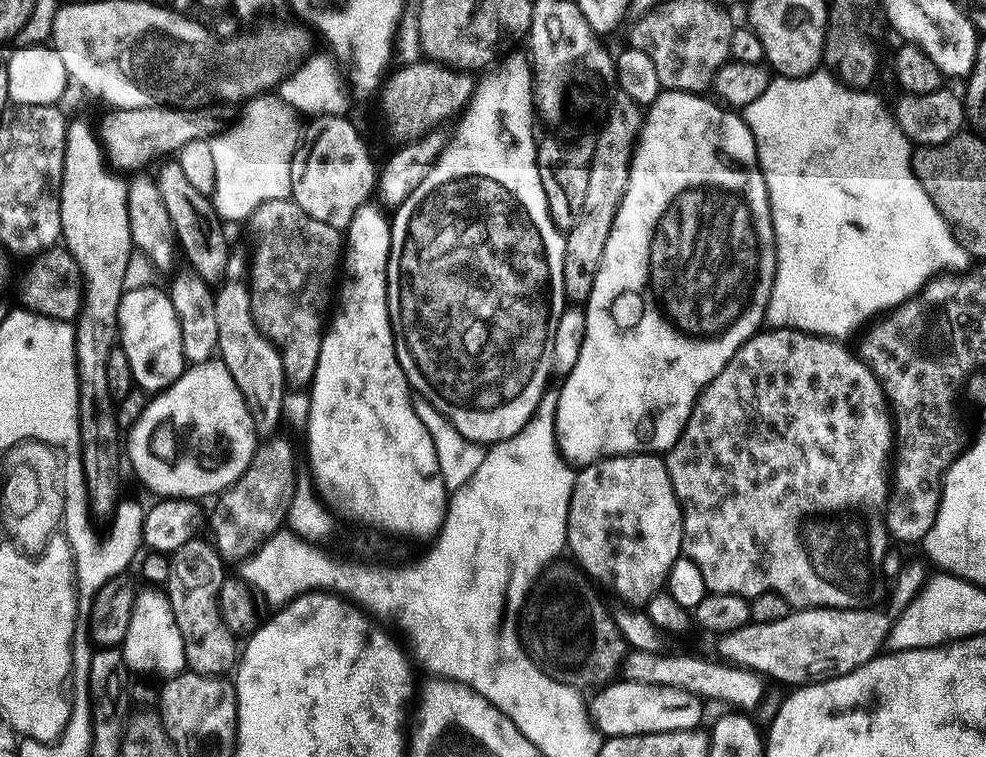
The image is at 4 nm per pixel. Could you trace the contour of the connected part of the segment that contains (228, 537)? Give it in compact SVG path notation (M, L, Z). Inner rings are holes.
M281 434L265 439L257 447L251 467L240 475L236 483L219 493L216 509L210 512L214 547L221 557L229 558L242 548L255 545L262 537L281 531L288 518L288 508L296 484L296 452ZM220 500L220 501L219 501ZM216 539L216 540L215 540Z

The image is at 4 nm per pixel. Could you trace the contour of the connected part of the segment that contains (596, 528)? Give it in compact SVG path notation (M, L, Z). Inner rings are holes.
M629 454L608 456L583 465L576 472L576 484L572 488L566 544L581 560L579 563L585 573L612 576L613 586L626 599L623 601L632 606L647 605L665 587L674 562L681 559L684 546L682 504L674 494L667 463L656 454Z

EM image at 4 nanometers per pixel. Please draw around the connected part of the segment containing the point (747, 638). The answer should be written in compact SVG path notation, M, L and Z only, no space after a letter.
M857 606L854 608L801 608L789 611L786 618L779 622L765 624L749 623L733 632L717 635L715 655L721 661L738 668L759 673L764 678L773 676L788 686L803 686L821 680L830 680L833 676L845 676L858 670L875 656L881 655L892 628L893 617L887 616L880 608Z

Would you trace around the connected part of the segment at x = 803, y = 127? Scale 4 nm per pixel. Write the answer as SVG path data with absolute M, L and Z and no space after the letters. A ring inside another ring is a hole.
M817 70L811 76L800 76L796 80L787 78L772 78L769 79L766 90L762 90L759 98L754 98L754 102L750 102L750 106L743 109L742 115L744 123L748 125L748 129L752 131L752 136L756 140L756 159L758 161L759 171L764 173L764 181L768 187L768 197L772 203L772 229L776 235L776 276L771 280L772 293L770 294L770 302L768 303L768 314L766 317L767 323L774 328L796 328L799 332L815 332L817 336L826 336L829 338L848 338L851 332L856 332L871 316L876 316L879 312L884 312L887 308L896 308L899 304L904 304L931 276L939 277L941 274L952 274L948 272L956 272L959 268L964 268L970 261L970 253L960 245L956 239L953 229L942 218L940 211L934 206L934 202L930 202L930 198L926 194L926 190L922 190L922 186L918 182L918 178L912 173L912 154L914 151L913 145L904 137L904 131L896 125L896 117L888 108L875 96L875 91L861 90L859 88L850 88L843 80L837 78L831 71Z

